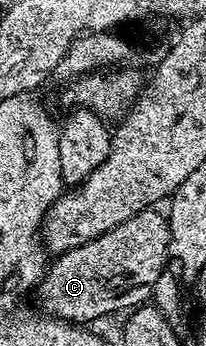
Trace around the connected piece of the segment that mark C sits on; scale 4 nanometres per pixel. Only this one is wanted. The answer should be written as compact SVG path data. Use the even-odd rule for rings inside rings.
M156 212L131 218L118 228L59 255L38 284L39 309L66 322L89 324L95 318L119 310L132 312L145 305L153 297L158 276L162 276L168 264L168 223L163 213L152 213Z

